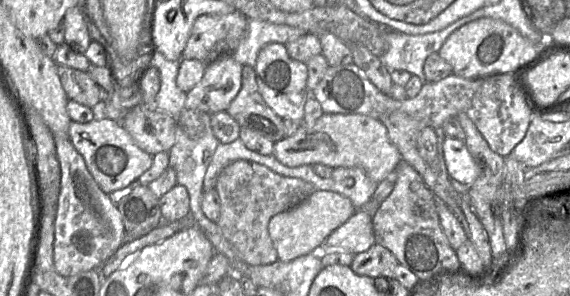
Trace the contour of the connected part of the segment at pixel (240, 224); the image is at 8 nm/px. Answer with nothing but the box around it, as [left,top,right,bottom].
[216,160,316,265]

